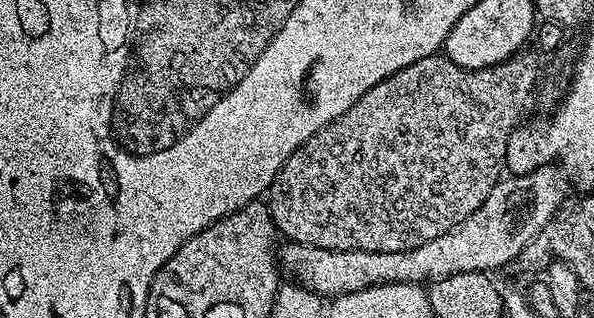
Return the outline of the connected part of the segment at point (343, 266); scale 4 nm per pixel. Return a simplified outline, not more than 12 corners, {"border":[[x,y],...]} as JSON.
{"border":[[547,165],[499,179],[456,229],[400,253],[290,241],[281,266],[323,297],[494,273],[563,210]]}

